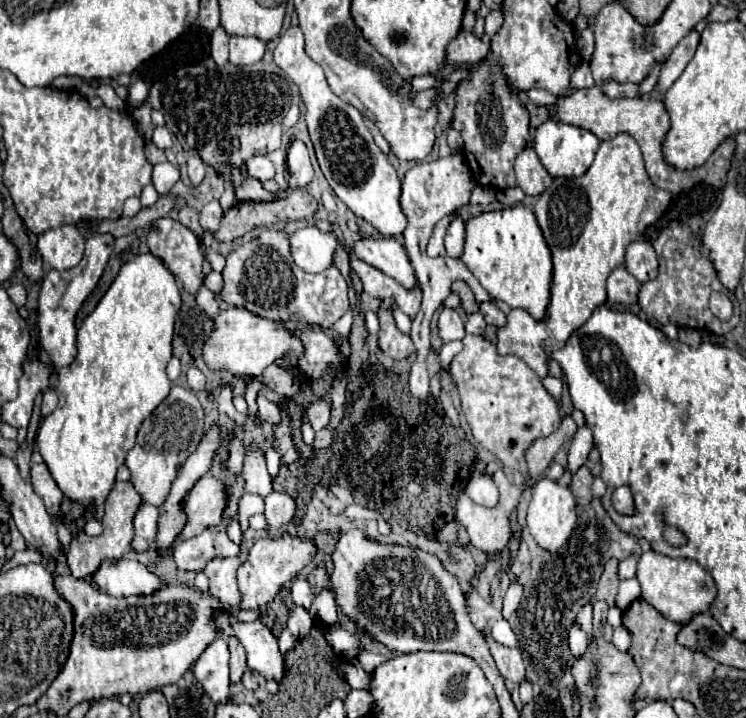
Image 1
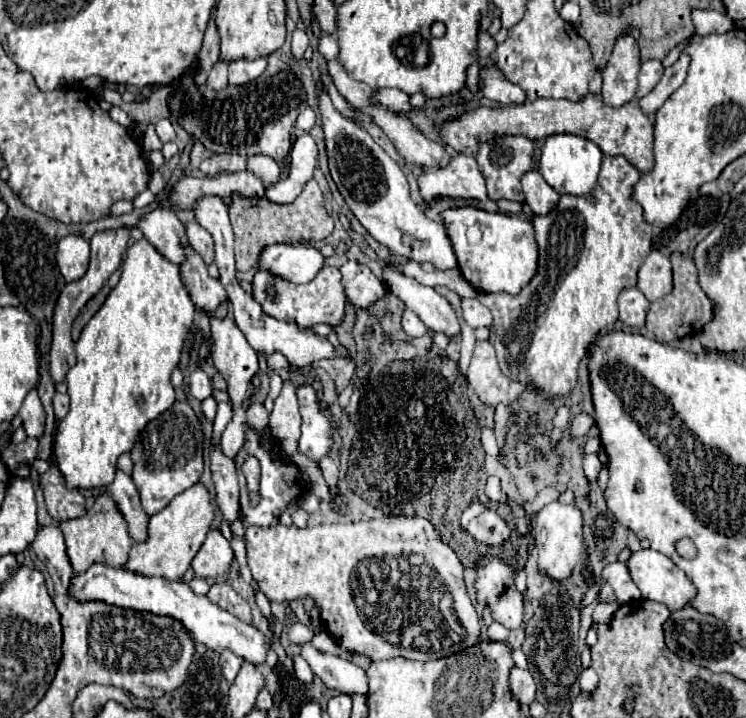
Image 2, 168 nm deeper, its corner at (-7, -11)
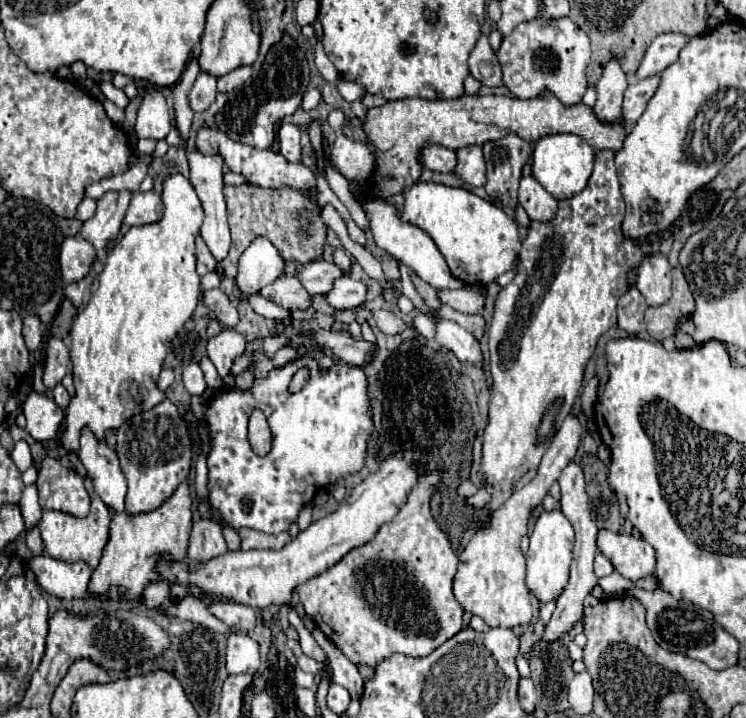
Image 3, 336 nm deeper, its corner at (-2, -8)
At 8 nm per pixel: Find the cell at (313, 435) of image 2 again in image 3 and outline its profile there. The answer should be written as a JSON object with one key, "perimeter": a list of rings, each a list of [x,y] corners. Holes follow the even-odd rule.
{"perimeter":[[[302,356],[286,364],[284,368],[270,370],[266,378],[254,378],[252,388],[248,390],[238,390],[236,386],[220,388],[218,394],[214,394],[210,400],[204,402],[204,422],[212,440],[212,448],[208,454],[210,506],[216,508],[224,518],[224,522],[228,522],[234,528],[252,528],[266,534],[280,534],[286,532],[290,524],[296,522],[300,508],[312,502],[320,486],[328,488],[346,474],[360,472],[360,468],[364,466],[366,448],[374,432],[374,422],[370,414],[370,396],[368,396],[368,376],[360,366],[350,366],[346,362],[336,362],[328,372],[322,372],[318,360],[314,360],[312,356]],[[302,366],[310,368],[310,380],[300,392],[290,394],[288,384],[294,372]],[[254,408],[260,408],[264,412],[272,432],[272,450],[266,456],[254,454],[246,438],[248,418]],[[244,468],[280,468],[280,474],[276,480],[268,480],[266,474],[264,484],[260,488],[260,478],[254,478],[256,476],[254,472],[244,472]],[[244,502],[248,502],[250,508],[248,512],[244,512]]]}

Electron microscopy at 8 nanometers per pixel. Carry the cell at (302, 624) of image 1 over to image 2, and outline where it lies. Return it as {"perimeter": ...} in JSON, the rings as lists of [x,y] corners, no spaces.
{"perimeter":[[[311,643],[301,647],[301,655],[311,665],[313,673],[331,689],[343,691],[347,695],[365,695],[367,693],[367,673],[351,661],[329,655],[315,649]]]}

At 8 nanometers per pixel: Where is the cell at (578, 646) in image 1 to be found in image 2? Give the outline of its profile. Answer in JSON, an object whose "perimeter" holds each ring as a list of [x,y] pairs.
{"perimeter":[[[587,667],[581,671],[579,675],[579,683],[581,683],[581,691],[593,691],[595,689],[595,683],[597,683],[597,673],[593,667]]]}

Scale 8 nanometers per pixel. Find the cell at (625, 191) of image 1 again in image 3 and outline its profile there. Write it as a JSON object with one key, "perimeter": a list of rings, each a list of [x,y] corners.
{"perimeter":[[[600,150],[586,188],[572,198],[560,200],[552,222],[532,222],[522,242],[518,274],[498,294],[496,312],[488,328],[492,394],[478,472],[482,484],[510,490],[528,470],[538,468],[562,420],[570,414],[582,386],[586,362],[594,354],[598,338],[616,324],[616,302],[628,290],[626,272],[642,258],[642,250],[622,234],[622,212],[624,200],[616,178],[614,152]]]}

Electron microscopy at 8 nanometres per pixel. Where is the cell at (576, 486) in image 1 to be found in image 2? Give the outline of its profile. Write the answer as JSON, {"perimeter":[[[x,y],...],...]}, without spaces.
{"perimeter":[[[585,455],[583,457],[583,471],[585,471],[585,477],[589,483],[597,481],[597,475],[601,471],[601,463],[599,463],[597,455]]]}

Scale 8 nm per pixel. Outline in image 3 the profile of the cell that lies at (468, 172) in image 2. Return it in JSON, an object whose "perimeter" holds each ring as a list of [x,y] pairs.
{"perimeter":[[[466,146],[466,148],[460,148],[456,154],[458,154],[456,174],[472,186],[484,186],[486,184],[486,162],[482,154],[482,146]]]}

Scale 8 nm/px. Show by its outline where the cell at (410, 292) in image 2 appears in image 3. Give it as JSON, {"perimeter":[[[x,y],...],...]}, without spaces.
{"perimeter":[[[438,318],[436,326],[438,326],[436,342],[440,342],[440,346],[452,350],[462,364],[472,364],[472,366],[482,368],[480,342],[466,328],[442,318]]]}

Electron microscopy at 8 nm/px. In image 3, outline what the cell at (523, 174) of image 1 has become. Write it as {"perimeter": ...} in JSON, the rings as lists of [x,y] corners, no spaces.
{"perimeter":[[[526,176],[520,180],[520,188],[518,188],[518,200],[520,206],[528,212],[530,220],[538,220],[538,222],[550,222],[556,216],[558,210],[558,200],[548,194],[534,176]]]}

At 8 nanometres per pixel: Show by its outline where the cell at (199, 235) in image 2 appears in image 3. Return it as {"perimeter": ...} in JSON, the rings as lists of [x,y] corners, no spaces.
{"perimeter":[[[200,236],[196,238],[196,258],[198,258],[196,270],[198,270],[200,276],[204,276],[204,274],[208,274],[208,272],[216,272],[218,262],[216,262],[216,258],[210,254],[206,242],[204,242]]]}

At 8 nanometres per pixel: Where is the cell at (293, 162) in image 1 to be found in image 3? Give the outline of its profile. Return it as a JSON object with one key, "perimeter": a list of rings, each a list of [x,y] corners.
{"perimeter":[[[282,124],[278,130],[278,148],[290,162],[300,160],[300,130],[294,124]]]}

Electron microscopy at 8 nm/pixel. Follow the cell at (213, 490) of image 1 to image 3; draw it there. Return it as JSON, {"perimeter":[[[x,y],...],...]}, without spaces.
{"perimeter":[[[182,482],[178,490],[152,512],[128,516],[126,512],[116,512],[110,508],[110,516],[110,538],[104,546],[100,564],[92,572],[88,592],[90,596],[102,596],[112,586],[118,586],[124,588],[124,600],[132,600],[138,598],[142,590],[154,582],[150,564],[154,564],[158,556],[186,556],[186,544],[192,528],[192,500],[188,484]]]}

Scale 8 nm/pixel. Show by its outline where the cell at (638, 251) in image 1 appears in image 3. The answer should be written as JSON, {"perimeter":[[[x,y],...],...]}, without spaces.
{"perimeter":[[[650,254],[642,260],[638,268],[636,288],[644,296],[648,306],[662,306],[670,300],[672,288],[672,266],[664,254]]]}

